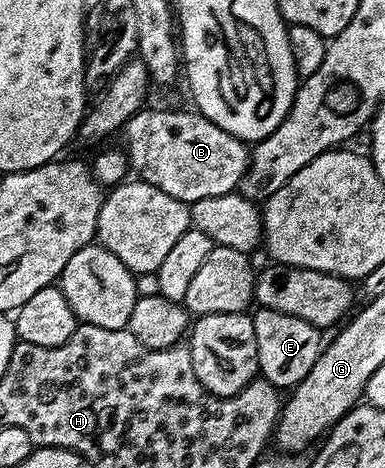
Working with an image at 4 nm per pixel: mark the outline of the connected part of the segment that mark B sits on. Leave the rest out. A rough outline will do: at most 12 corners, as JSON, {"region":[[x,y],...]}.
{"region":[[194,108],[138,110],[131,170],[188,204],[232,193],[248,143]]}

